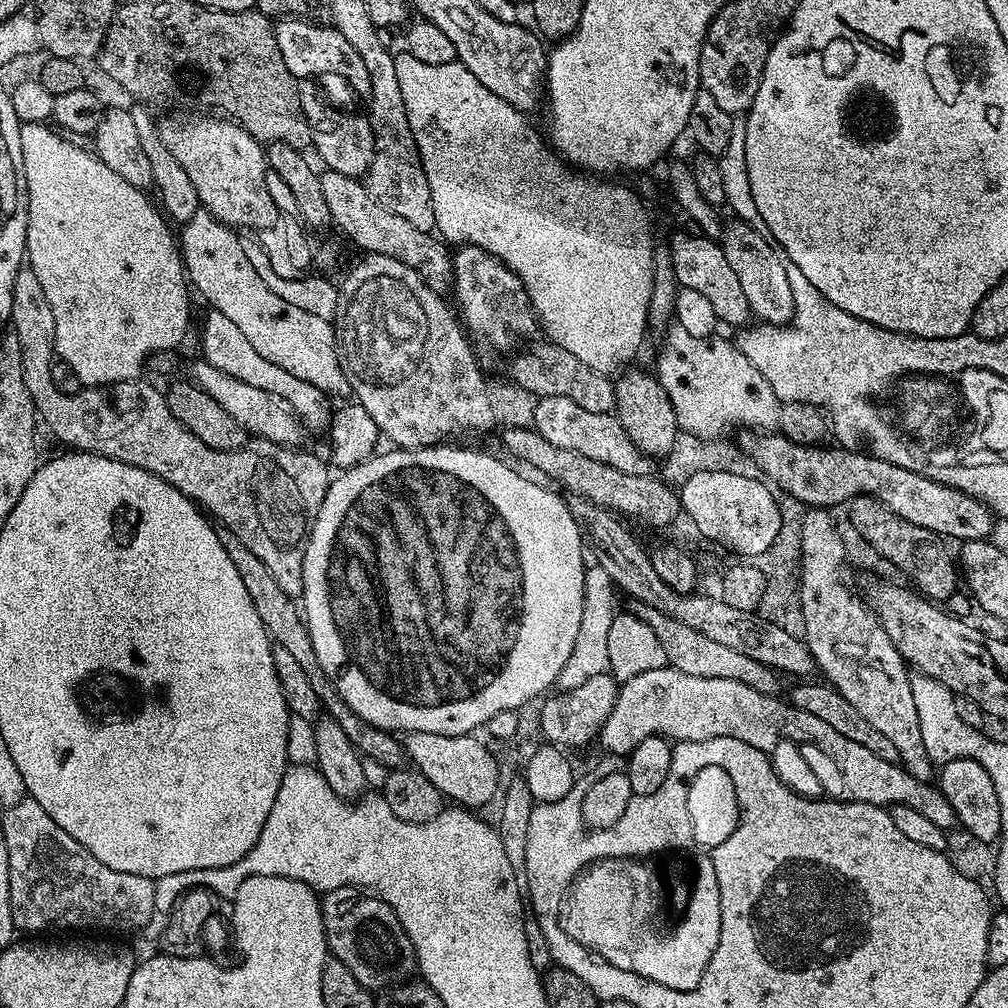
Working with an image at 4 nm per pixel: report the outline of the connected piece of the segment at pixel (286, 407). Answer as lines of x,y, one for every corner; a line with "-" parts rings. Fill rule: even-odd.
203,358
197,360
190,373
192,383
206,390
206,394
210,394
210,398
214,398
214,402
218,402
218,406
222,406
222,410
230,414
230,418
235,418
248,431
249,437
289,446
301,443
299,440
302,425
294,414
290,402
286,402
286,398
278,394
270,394
258,386
250,386
250,382
230,378
230,374
218,370
218,366
214,366
209,360

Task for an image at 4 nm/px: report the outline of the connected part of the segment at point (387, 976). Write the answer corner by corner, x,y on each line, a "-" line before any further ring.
336,888
320,896
320,909
324,923
324,937
328,943
328,951
342,966
350,969
350,974
362,982
369,990
383,990
393,984
403,984
417,971
416,951
394,910
386,902
382,902
371,892
355,888

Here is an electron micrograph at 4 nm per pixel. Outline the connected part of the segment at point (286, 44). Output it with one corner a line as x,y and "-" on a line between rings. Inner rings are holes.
284,18
275,25
278,50
282,50
282,62
286,62
286,70
290,70
290,74
294,74
297,81
315,77
315,72
329,72
330,75
345,80
360,98
367,98
370,94
370,73
362,62
362,54
358,54
358,50
354,50
354,46
350,46
350,42
342,38
339,27
327,28
326,25
324,22
309,22
299,18

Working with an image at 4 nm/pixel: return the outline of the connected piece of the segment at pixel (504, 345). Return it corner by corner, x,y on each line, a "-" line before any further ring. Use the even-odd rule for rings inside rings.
475,246
455,249
452,256
451,291
456,292
455,307
459,319
467,335
477,345
480,343
482,347
493,348
496,352
511,353
521,347
520,340
527,341
532,338
527,336
538,332
536,313
532,311
522,282
498,257
491,256
486,250

